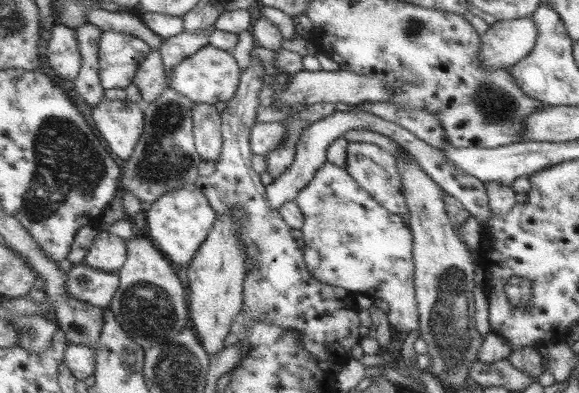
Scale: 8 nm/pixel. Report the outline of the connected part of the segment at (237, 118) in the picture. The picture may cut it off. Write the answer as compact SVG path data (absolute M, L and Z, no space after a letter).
M251 57L250 64L243 72L241 85L234 100L225 103L226 108L222 115L223 151L220 161L216 163L216 173L209 176L198 176L197 185L202 193L209 197L210 205L217 210L217 215L223 215L231 211L233 207L239 207L247 213L246 221L242 223L242 238L247 253L248 271L245 279L245 307L241 311L241 319L245 329L249 329L257 319L268 321L274 325L280 325L299 335L301 345L308 349L318 360L332 361L338 365L346 365L352 357L349 353L352 348L360 343L360 307L354 298L355 293L336 285L328 285L314 277L310 273L309 266L305 260L305 239L298 229L292 229L282 214L275 210L269 202L267 186L262 185L260 174L253 167L253 147L251 145L252 129L256 122L256 109L260 107L260 93L265 84L266 66L261 61Z

